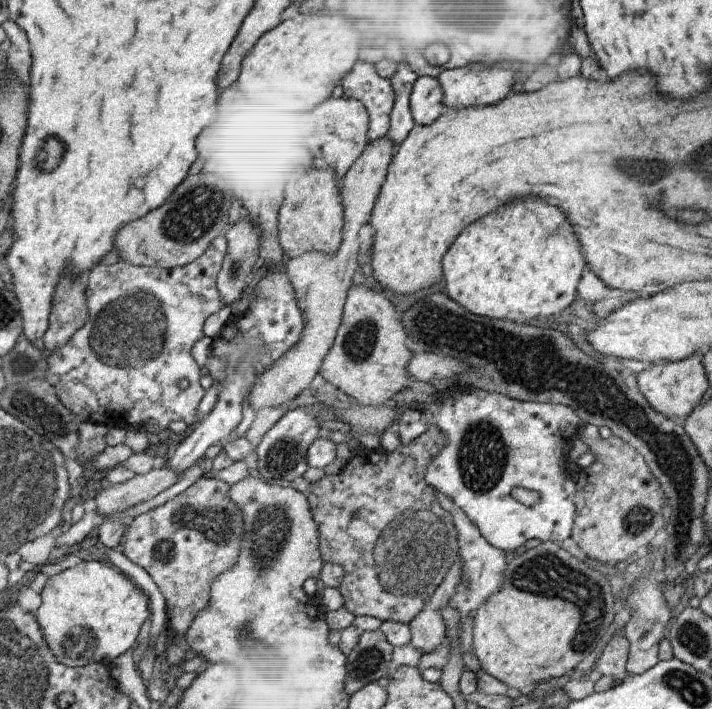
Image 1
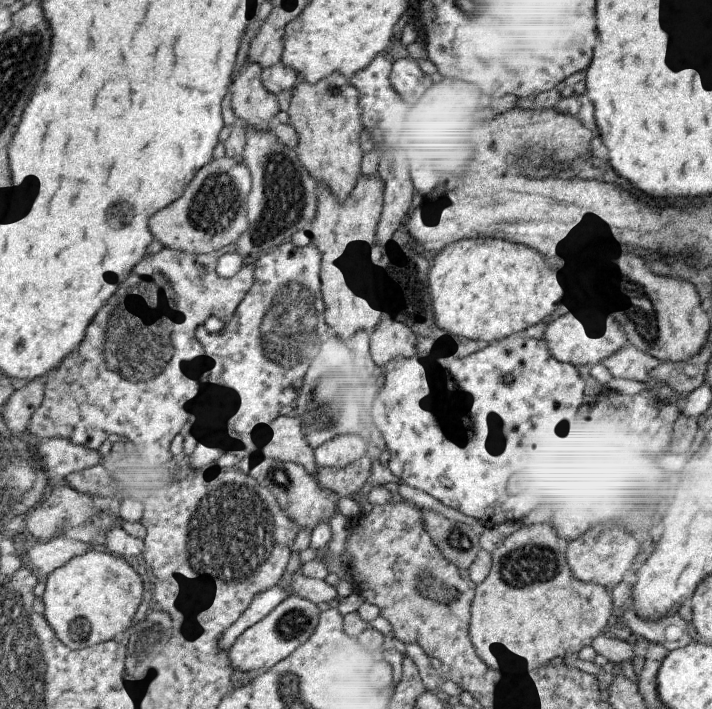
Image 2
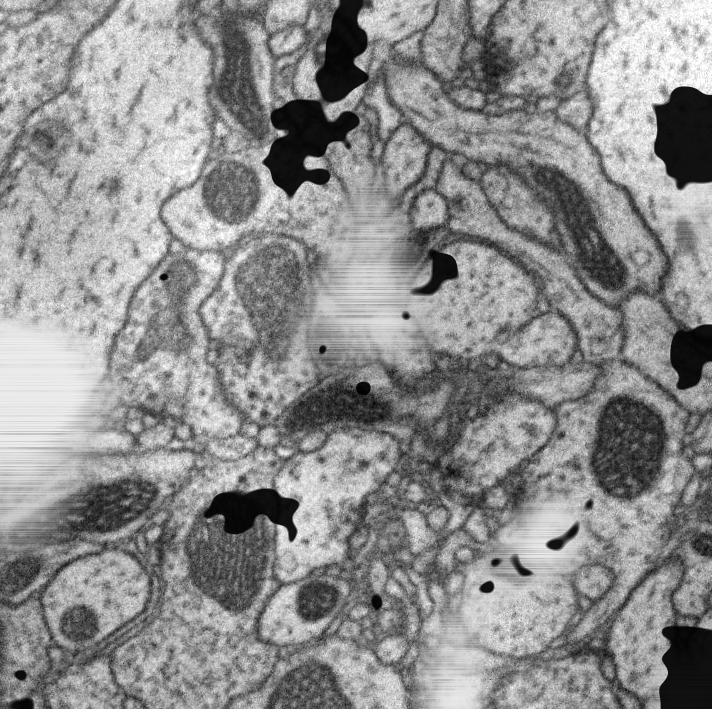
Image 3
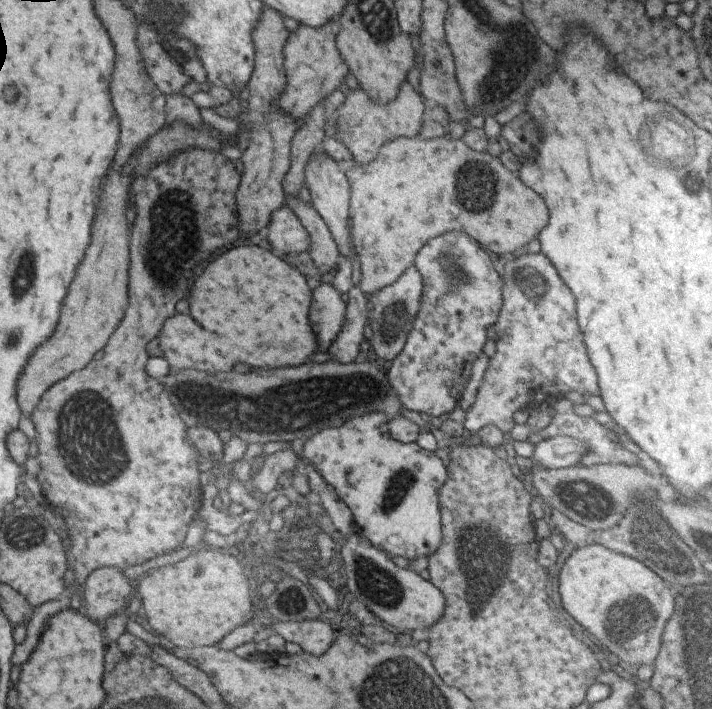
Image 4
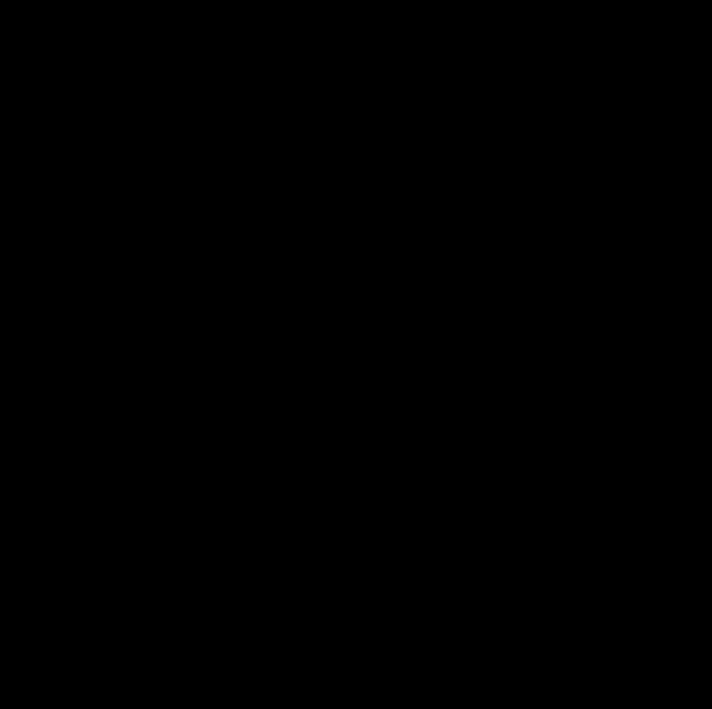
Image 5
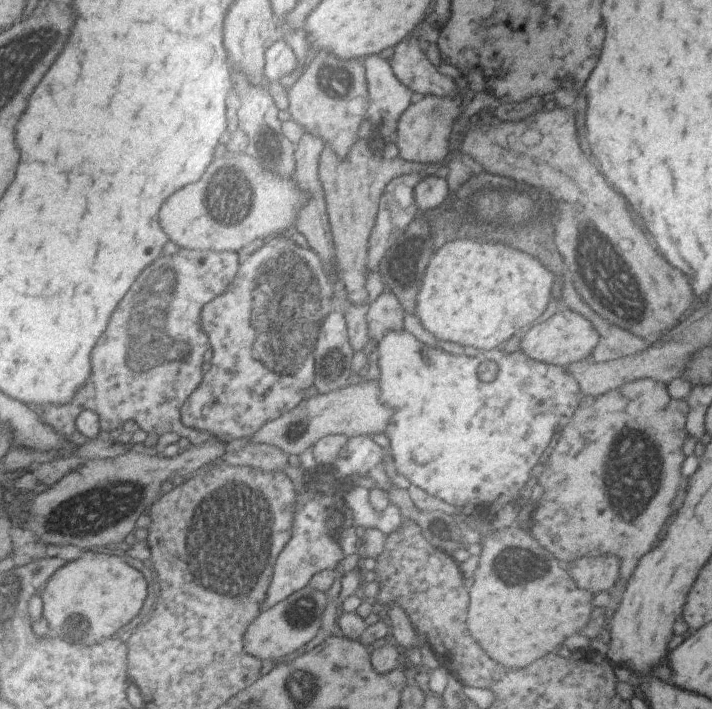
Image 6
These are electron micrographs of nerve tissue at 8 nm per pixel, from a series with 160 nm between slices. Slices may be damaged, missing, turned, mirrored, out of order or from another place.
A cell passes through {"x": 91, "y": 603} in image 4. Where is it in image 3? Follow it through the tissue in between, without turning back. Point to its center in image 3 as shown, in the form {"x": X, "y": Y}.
{"x": 594, "y": 582}

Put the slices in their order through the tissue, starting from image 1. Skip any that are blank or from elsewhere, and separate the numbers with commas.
1, 2, 6, 3, 4

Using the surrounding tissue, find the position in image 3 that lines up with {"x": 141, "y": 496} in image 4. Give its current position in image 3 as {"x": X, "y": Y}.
{"x": 570, "y": 496}

